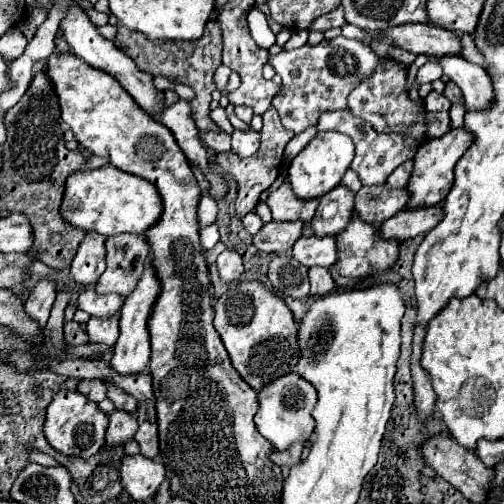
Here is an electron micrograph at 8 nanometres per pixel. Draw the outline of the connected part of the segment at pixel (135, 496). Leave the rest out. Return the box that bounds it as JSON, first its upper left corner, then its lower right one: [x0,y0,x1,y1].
[120,454,166,502]

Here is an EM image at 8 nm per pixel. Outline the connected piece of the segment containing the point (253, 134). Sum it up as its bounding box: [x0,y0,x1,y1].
[232,130,260,158]

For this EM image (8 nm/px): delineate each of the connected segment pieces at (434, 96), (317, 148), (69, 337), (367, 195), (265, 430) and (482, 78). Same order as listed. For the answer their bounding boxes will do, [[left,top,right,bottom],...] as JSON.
[[424,92,450,112],[288,130,354,200],[64,320,88,346],[356,186,410,226],[256,374,318,450],[440,56,492,110]]

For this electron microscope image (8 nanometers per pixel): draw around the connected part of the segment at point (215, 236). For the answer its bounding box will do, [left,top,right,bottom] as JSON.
[200,224,220,250]

